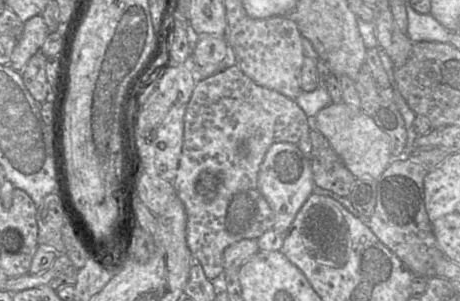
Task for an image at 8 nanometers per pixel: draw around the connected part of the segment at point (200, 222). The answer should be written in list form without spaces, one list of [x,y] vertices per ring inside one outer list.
[[[235,65],[225,70],[217,72],[201,81],[198,81],[193,95],[187,107],[185,115],[185,125],[191,126],[187,129],[185,139],[187,140],[187,149],[184,150],[180,156],[179,166],[175,178],[172,183],[176,190],[176,195],[182,202],[187,215],[187,244],[192,253],[195,263],[200,265],[204,271],[205,276],[209,280],[216,278],[223,278],[223,253],[229,246],[241,241],[255,239],[257,240],[264,233],[272,229],[273,226],[273,212],[269,203],[258,189],[258,174],[260,166],[264,160],[269,147],[278,142],[291,143],[297,146],[305,155],[309,156],[311,152],[310,132],[313,128],[313,118],[308,118],[305,112],[296,104],[294,99],[286,97],[276,91],[260,86],[247,77]]]

